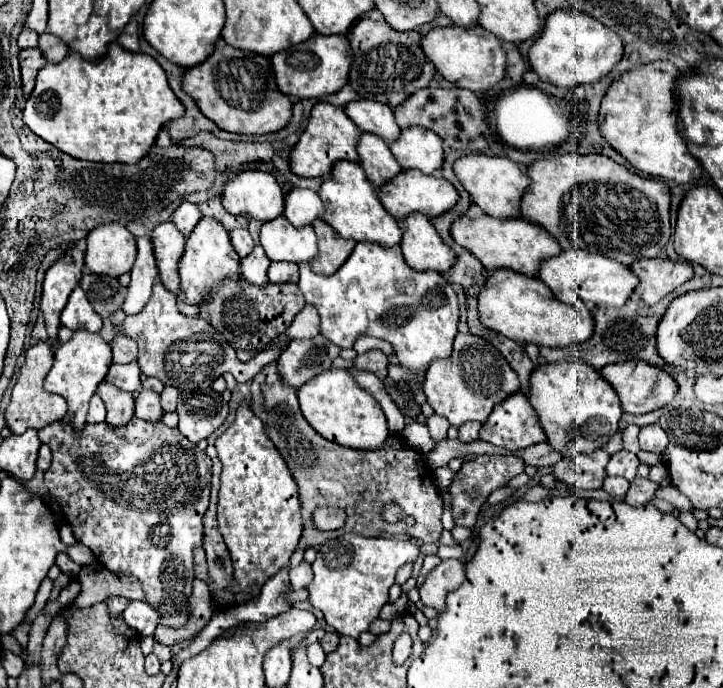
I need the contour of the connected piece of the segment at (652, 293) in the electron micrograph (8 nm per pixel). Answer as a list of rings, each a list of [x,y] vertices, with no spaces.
[[[641,259],[629,267],[639,277],[637,295],[647,303],[655,305],[667,297],[673,289],[693,277],[693,267],[685,261],[671,259]]]

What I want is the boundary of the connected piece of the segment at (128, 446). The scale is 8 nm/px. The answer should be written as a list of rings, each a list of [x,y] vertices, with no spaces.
[[[137,417],[123,427],[101,423],[85,425],[81,431],[75,431],[71,423],[55,421],[39,431],[39,439],[53,451],[53,463],[45,471],[45,485],[61,503],[77,541],[87,545],[97,561],[117,577],[129,575],[139,581],[147,605],[161,615],[159,625],[181,629],[189,619],[191,583],[195,579],[193,551],[203,545],[203,515],[211,493],[211,459],[189,443],[179,429]]]

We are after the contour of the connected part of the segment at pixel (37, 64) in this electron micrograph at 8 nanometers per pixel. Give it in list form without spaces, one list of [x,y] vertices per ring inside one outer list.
[[[31,47],[31,49],[23,49],[19,53],[19,63],[21,63],[21,79],[23,79],[23,95],[29,97],[33,87],[35,87],[35,75],[41,69],[41,65],[45,65],[45,55],[41,53],[39,47]]]

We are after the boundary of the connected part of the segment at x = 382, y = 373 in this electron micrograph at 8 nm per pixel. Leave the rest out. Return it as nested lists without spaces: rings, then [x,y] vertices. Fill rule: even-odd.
[[[371,349],[371,351],[365,351],[365,353],[357,355],[357,357],[353,359],[353,363],[355,363],[357,369],[371,371],[371,373],[375,373],[379,379],[385,379],[385,377],[387,377],[387,365],[389,365],[389,361],[387,361],[385,353],[379,351],[379,349]]]

